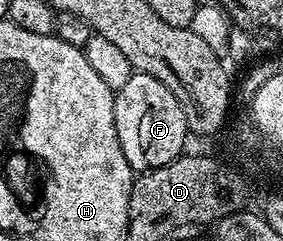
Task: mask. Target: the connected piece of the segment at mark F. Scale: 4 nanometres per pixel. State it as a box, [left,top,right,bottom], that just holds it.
[114,73,190,173]

